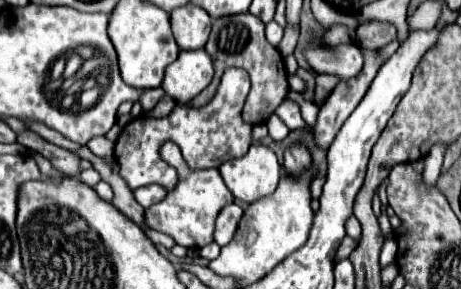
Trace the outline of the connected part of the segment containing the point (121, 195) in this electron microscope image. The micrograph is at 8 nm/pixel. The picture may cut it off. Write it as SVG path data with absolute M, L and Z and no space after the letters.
M82 147L78 151L78 155L82 159L90 159L94 163L94 169L102 175L102 179L114 189L114 199L112 205L116 205L120 209L120 213L124 213L126 217L130 217L134 223L138 223L142 229L148 229L144 223L144 209L138 205L138 201L134 199L130 187L126 187L126 183L122 181L122 177L118 173L114 173L102 159L98 159L96 155L90 153L88 147Z

